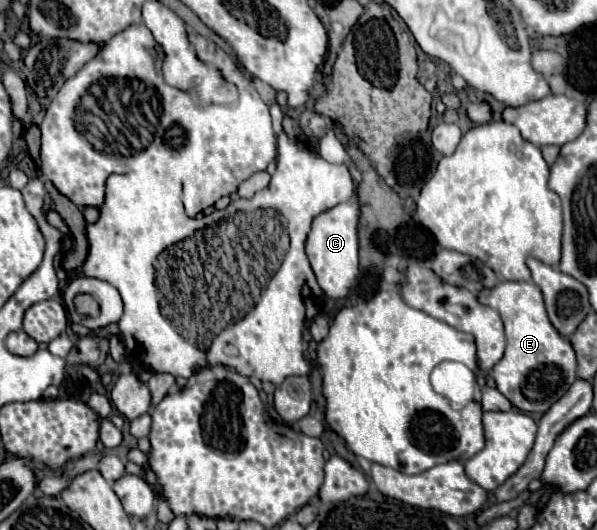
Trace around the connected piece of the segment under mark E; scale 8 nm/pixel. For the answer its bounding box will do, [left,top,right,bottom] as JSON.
[478,281,576,413]

